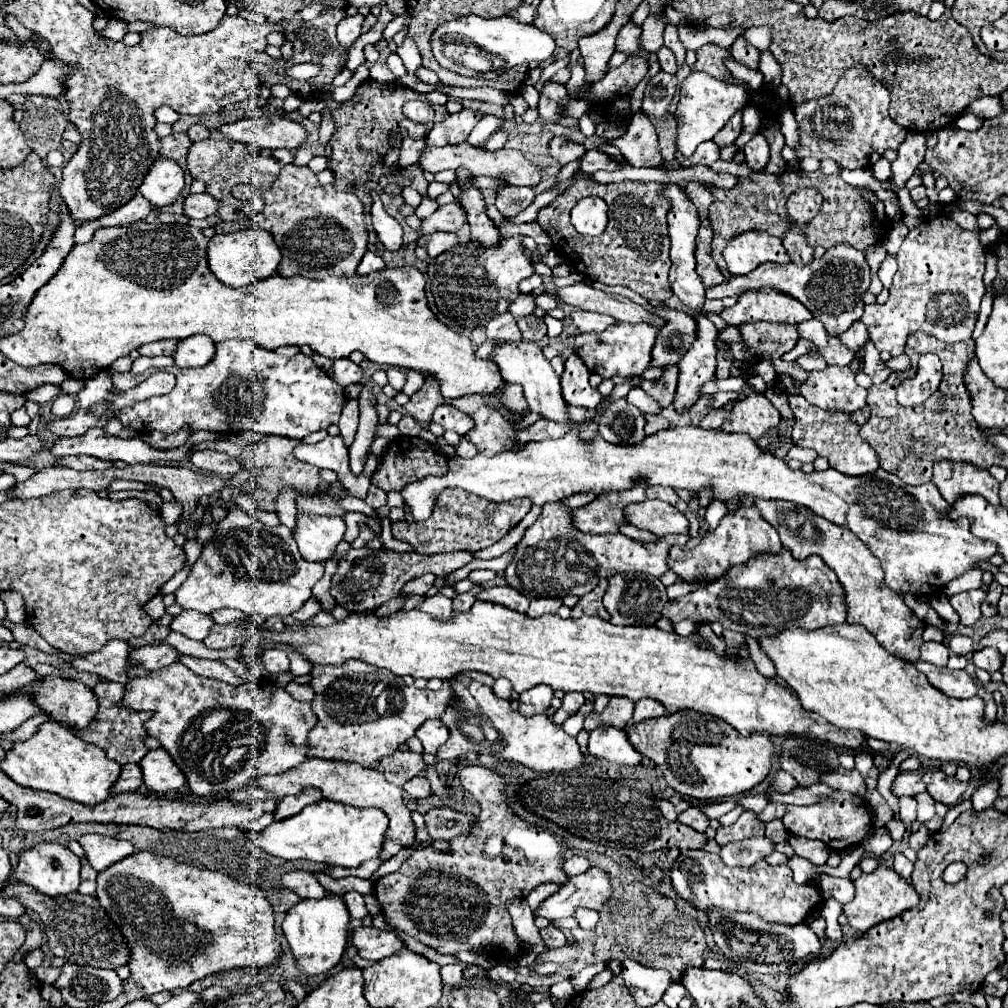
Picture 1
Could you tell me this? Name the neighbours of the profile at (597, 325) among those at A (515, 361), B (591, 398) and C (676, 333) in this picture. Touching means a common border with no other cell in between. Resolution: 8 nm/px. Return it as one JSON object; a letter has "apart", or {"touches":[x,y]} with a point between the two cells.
{"A":"apart","B":"apart","C":"apart"}

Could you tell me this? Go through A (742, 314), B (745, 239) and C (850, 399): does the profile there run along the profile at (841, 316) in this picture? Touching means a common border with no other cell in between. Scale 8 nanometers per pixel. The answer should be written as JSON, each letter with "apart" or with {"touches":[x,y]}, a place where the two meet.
{"A":{"touches":[784,293]},"B":{"touches":[759,265]},"C":"apart"}

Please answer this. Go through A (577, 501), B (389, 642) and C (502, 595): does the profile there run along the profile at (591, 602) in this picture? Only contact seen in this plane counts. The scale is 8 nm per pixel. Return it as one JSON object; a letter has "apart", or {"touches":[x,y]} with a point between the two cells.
{"A":"apart","B":{"touches":[590,616]},"C":"apart"}

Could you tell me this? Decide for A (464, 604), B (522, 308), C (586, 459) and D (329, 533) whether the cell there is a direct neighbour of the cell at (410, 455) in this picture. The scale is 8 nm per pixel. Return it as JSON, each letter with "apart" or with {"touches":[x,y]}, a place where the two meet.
{"A":"apart","B":"apart","C":{"touches":[426,476]},"D":"apart"}

